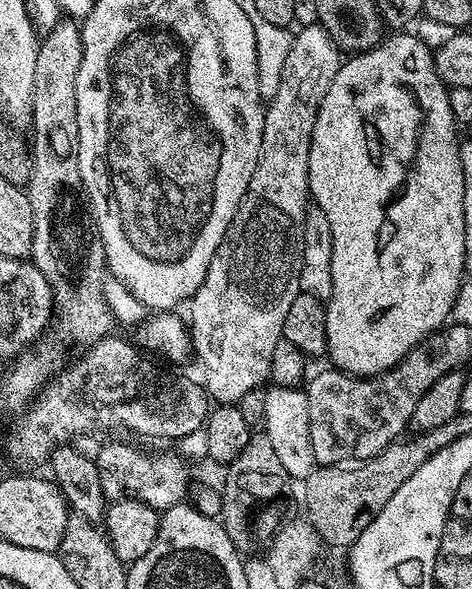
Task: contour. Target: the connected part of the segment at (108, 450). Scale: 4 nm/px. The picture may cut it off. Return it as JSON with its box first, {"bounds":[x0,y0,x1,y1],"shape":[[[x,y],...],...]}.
{"bounds":[100,444,189,512],"shape":[[[109,444],[102,447],[100,487],[106,501],[118,502],[121,499],[139,499],[158,512],[184,501],[188,495],[189,470],[183,459],[175,454],[161,452],[154,457],[145,451],[127,444]]]}

